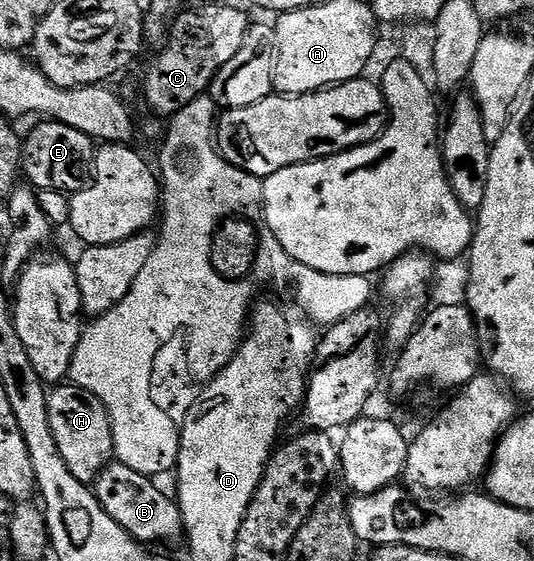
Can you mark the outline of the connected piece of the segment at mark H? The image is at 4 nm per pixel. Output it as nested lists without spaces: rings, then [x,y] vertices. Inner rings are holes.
[[[57,385],[48,392],[47,417],[55,445],[59,445],[59,457],[71,469],[71,477],[90,485],[96,483],[97,475],[114,458],[113,434],[107,409],[91,393],[72,385]]]

